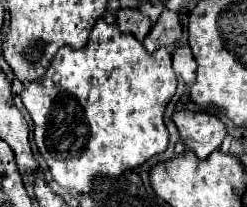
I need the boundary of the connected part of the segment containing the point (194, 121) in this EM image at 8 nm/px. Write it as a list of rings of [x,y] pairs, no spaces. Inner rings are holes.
[[[177,111],[173,121],[181,133],[181,141],[201,159],[221,147],[227,135],[225,123],[207,111]]]

